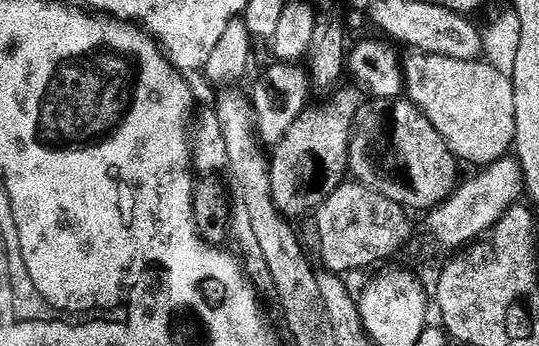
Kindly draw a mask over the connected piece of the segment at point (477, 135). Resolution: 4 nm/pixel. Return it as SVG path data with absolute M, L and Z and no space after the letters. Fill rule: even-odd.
M412 53L404 63L404 90L407 102L413 103L441 138L446 133L462 133L460 127L472 127L472 143L516 142L514 89L512 80L485 61L462 61L441 55ZM458 123L460 127L452 129Z

